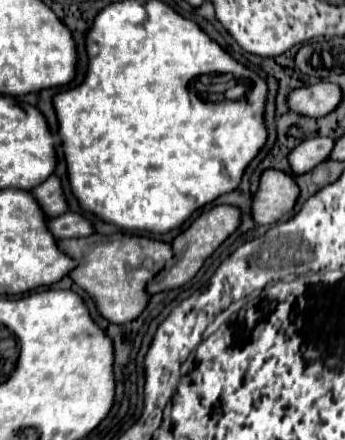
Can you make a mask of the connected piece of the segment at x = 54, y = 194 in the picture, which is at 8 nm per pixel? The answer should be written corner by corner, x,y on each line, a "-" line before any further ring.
52,175
48,181
44,181
42,185
38,185
36,189
32,189
34,197
40,201
42,209
54,217
54,215
64,215
70,211
68,199
64,195
64,187
62,187
62,179
58,175

